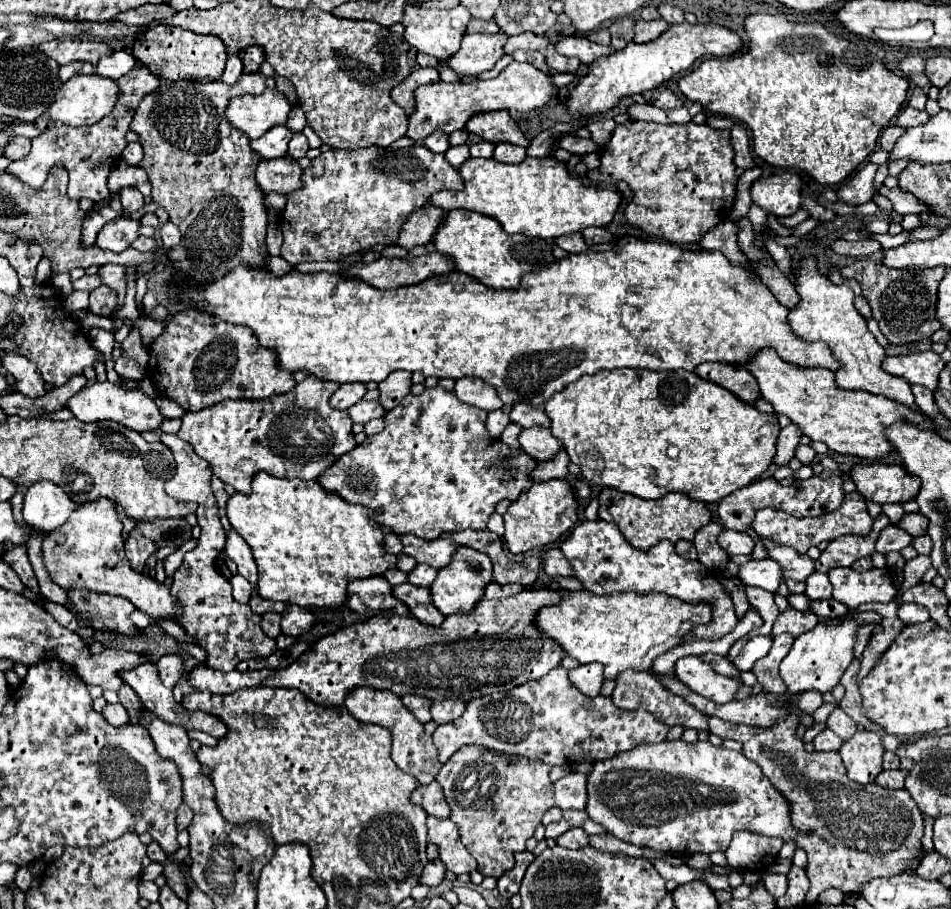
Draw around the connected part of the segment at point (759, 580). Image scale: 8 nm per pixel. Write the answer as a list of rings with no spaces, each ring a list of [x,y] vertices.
[[[766,557],[762,561],[756,561],[756,559],[750,559],[746,565],[740,567],[740,573],[738,573],[740,581],[744,585],[754,585],[754,587],[762,587],[770,593],[778,591],[778,585],[780,581],[784,579],[782,577],[782,569],[778,567],[778,561]]]

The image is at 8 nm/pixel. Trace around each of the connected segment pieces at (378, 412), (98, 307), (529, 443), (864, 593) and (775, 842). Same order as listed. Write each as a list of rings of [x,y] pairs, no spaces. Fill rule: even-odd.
[[[358,401],[356,405],[352,405],[348,409],[348,415],[352,417],[354,423],[368,423],[372,419],[382,417],[386,411],[382,409],[382,405],[378,405],[378,401]]]
[[[100,285],[98,289],[90,291],[90,311],[96,315],[110,317],[118,307],[118,293],[106,285]]]
[[[546,427],[522,429],[522,433],[518,435],[518,443],[520,443],[522,451],[526,451],[536,461],[552,459],[562,449],[562,443]]]
[[[850,567],[830,569],[830,583],[834,587],[832,597],[844,603],[850,611],[854,611],[860,603],[880,601],[888,603],[896,597],[898,589],[892,579],[892,571],[888,567],[872,567],[864,573],[858,573]]]
[[[740,831],[734,835],[730,847],[726,849],[726,859],[730,867],[762,871],[768,869],[778,859],[778,851],[782,845],[784,841],[776,837],[764,837],[750,831]]]

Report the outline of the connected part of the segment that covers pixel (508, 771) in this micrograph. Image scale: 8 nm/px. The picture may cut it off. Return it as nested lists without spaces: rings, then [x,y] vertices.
[[[462,747],[450,761],[446,761],[436,775],[436,781],[442,785],[446,801],[450,805],[450,819],[458,825],[462,843],[466,845],[468,853],[478,861],[478,871],[482,875],[500,877],[508,869],[514,867],[514,853],[526,849],[526,841],[534,835],[536,825],[542,821],[542,815],[550,807],[550,765],[538,759],[526,759],[526,757],[514,757],[514,755],[502,755],[498,751],[486,751],[482,747]]]

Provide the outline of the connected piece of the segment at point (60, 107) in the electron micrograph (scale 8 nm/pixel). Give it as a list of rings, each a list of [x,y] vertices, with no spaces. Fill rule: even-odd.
[[[78,75],[72,77],[70,81],[62,83],[62,89],[56,93],[56,99],[52,101],[48,113],[52,121],[70,125],[70,127],[80,127],[80,125],[94,125],[102,117],[106,117],[116,103],[118,95],[118,85],[112,79],[98,77],[98,75]]]

